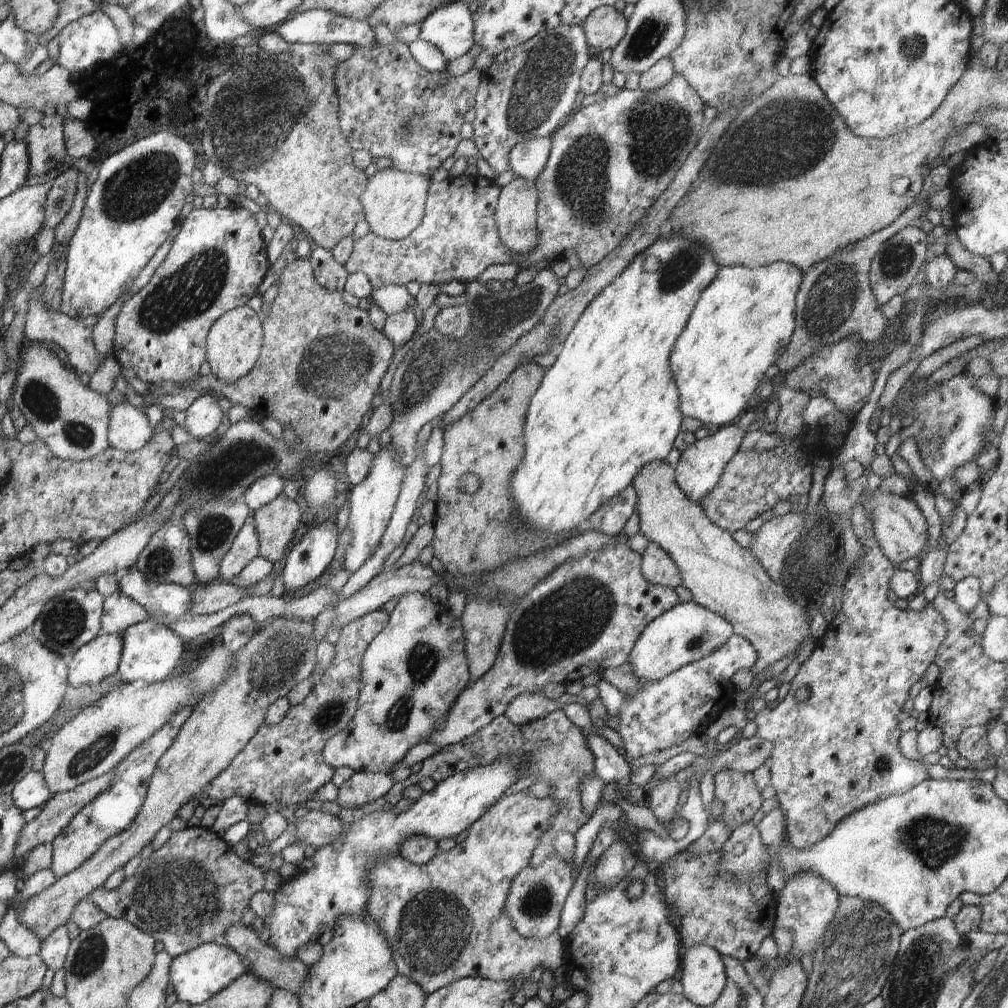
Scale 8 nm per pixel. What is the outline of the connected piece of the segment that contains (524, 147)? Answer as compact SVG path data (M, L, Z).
M551 137L521 142L509 152L509 168L516 177L534 181L546 166L550 151Z

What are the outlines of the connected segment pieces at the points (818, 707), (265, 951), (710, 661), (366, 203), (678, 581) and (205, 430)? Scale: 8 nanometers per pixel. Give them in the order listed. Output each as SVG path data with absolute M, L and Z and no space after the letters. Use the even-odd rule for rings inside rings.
M867 486L864 494L860 496L860 500L857 501L853 508L853 514L850 520L852 521L852 528L854 534L858 537L858 540L865 547L866 552L861 556L859 565L851 570L850 576L846 580L846 584L842 586L844 592L844 600L842 608L840 608L840 614L835 616L829 625L821 639L819 639L814 650L810 656L799 666L798 673L790 682L790 689L786 694L784 700L779 702L776 708L766 707L764 710L756 713L755 722L757 728L757 734L763 739L773 742L773 749L770 758L766 762L766 766L770 767L769 772L771 773L771 783L775 790L775 799L777 800L778 806L783 810L785 816L785 832L786 840L789 844L798 850L806 850L811 846L814 846L818 841L824 840L835 828L836 825L845 819L848 815L853 812L859 811L869 804L874 804L879 800L885 799L890 795L901 795L907 793L908 790L918 786L921 782L926 779L930 779L930 775L925 767L924 761L917 761L916 759L907 759L899 749L899 738L901 737L901 731L898 727L897 714L900 709L903 708L906 700L909 699L908 691L910 687L918 681L922 680L924 672L932 662L935 662L935 656L938 648L945 639L947 628L944 622L944 617L933 607L932 603L928 603L923 610L911 611L902 610L896 608L893 602L886 597L886 592L889 588L890 577L895 573L896 567L890 562L889 558L884 556L882 549L879 547L878 541L874 536L874 529L871 525L865 509L861 505L864 497L869 497L873 490L878 489L879 486ZM801 688L807 688L810 690L810 696L805 700L798 700L797 691Z
M242 922L230 925L226 929L225 937L228 947L240 955L243 965L246 966L247 972L252 976L262 979L274 989L288 989L294 994L297 994L298 991L301 992L301 984L307 977L309 969L301 960L282 956L279 950L276 950L272 945L266 944L254 929L244 926Z
M732 635L722 648L715 650L712 654L701 658L699 661L687 664L677 671L670 673L663 679L654 682L640 683L638 694L628 698L616 687L610 685L603 678L597 683L598 696L607 710L607 718L618 716L620 725L615 730L622 738L624 753L627 762L633 758L646 756L649 752L656 752L676 746L684 742L692 734L700 734L708 725L711 725L716 717L731 703L731 696L736 692L730 678L739 670L752 670L757 659L756 649L745 638L740 635Z
M393 166L377 171L368 178L359 201L362 203L369 230L391 241L410 236L422 224L430 181L430 178L398 170Z
M649 542L641 557L641 573L648 582L673 589L683 584L678 567L661 546Z
M206 393L200 395L185 411L183 427L197 440L202 440L216 432L222 422L222 410L216 396Z

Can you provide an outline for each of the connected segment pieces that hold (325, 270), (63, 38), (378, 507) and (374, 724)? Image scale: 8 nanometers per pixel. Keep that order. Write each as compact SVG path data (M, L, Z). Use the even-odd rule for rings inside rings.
M322 247L313 248L307 257L313 268L318 284L329 291L342 294L349 272L339 262L334 260L333 254Z
M100 8L72 20L63 26L57 35L60 51L57 62L77 76L83 75L87 68L94 68L101 61L110 60L122 48L118 30L112 19Z
M392 445L381 447L373 455L372 466L366 478L351 489L349 525L352 540L344 554L344 569L355 573L371 555L373 548L380 542L389 520L391 519L397 498L401 491L401 484L405 475L406 465L399 461L399 454Z
M406 593L398 597L398 603L394 610L389 614L388 622L384 630L370 643L366 652L362 655L361 662L361 683L363 686L360 689L357 711L354 718L348 723L344 730L337 732L332 738L326 741L322 756L323 761L332 768L352 768L355 772L366 771L369 773L386 773L387 770L404 758L406 752L414 745L426 742L427 738L445 721L445 716L448 714L450 707L455 703L457 696L466 688L466 685L471 682L469 666L464 652L465 636L461 619L455 617L448 610L447 604L439 603L430 597L430 593Z

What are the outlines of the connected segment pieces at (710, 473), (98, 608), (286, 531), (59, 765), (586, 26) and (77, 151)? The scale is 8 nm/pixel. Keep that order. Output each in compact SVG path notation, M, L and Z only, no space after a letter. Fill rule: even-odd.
M737 422L722 427L717 432L696 441L681 453L678 464L675 466L675 481L682 492L695 503L698 503L718 484L727 462L738 451L744 436L749 429L739 428Z
M70 589L65 593L51 598L37 616L36 622L30 627L32 636L48 650L68 660L87 642L98 636L101 627L103 602L105 597L95 589Z
M282 492L252 514L259 538L259 555L273 564L282 560L302 518L298 504Z
M217 642L204 662L189 666L188 672L182 670L182 674L162 683L126 683L80 709L52 735L46 749L41 773L50 792L55 795L74 790L86 781L112 771L131 750L160 730L178 707L190 705L193 708L204 693L216 690L234 668L234 659L235 652Z
M598 7L587 16L582 28L590 48L596 53L612 50L626 34L627 20L612 7Z
M57 104L53 111L63 119L63 139L68 156L71 156L72 160L81 156L88 157L95 149L95 141L87 125L68 116L67 104Z

